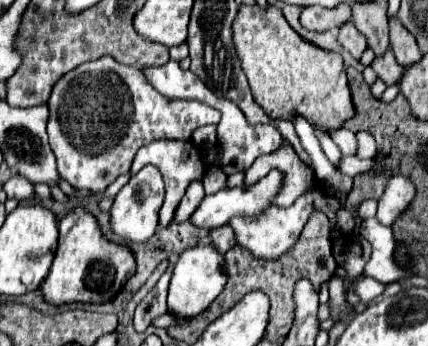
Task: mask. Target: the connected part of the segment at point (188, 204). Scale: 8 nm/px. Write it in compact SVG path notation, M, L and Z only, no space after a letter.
M195 180L189 184L179 208L177 208L177 216L175 216L175 222L185 222L189 220L189 216L195 212L195 208L201 204L205 192L203 192L203 182L201 180Z

